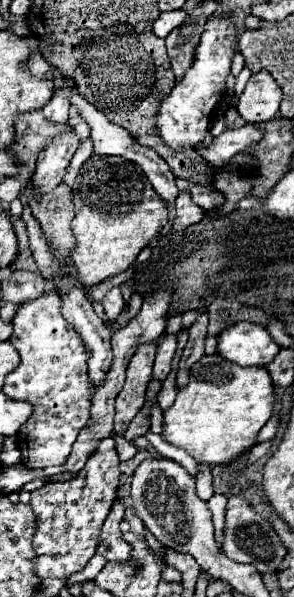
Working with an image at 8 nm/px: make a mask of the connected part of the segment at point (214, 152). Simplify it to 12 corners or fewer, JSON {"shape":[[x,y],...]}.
{"shape":[[260,124],[224,130],[200,152],[220,166],[262,138]]}

